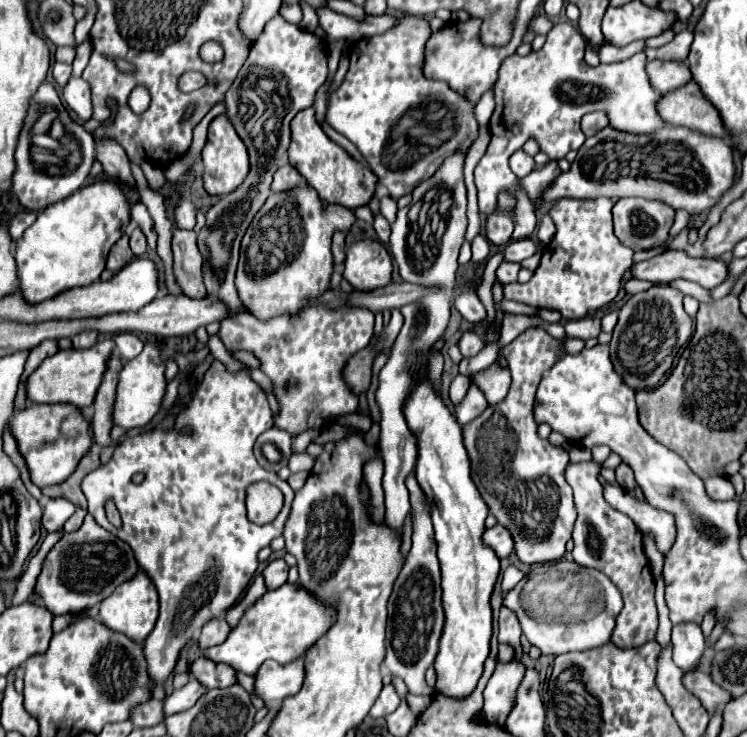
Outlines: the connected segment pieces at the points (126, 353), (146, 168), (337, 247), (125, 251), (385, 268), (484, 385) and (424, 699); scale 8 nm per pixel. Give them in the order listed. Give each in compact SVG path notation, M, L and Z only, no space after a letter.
M122 333L122 335L116 335L114 339L116 343L116 353L122 357L122 359L134 359L136 355L140 355L144 343L132 335L132 333Z
M142 161L140 167L142 167L144 177L148 179L148 183L150 183L150 187L152 187L154 191L164 185L166 179L164 179L164 173L162 173L162 169L160 169L158 165L154 165L154 163L150 163L150 161Z
M344 233L334 235L334 265L340 267L344 263Z
M124 235L114 247L112 247L112 251L110 251L110 255L108 255L108 269L112 269L112 271L118 271L120 267L124 267L130 259L134 257L134 253L132 253L132 249L130 249L130 245L128 245L128 235Z
M356 241L346 255L344 277L358 291L384 287L392 279L392 259L380 241Z
M490 365L488 369L470 375L470 383L480 387L480 391L484 393L488 403L496 403L496 401L502 401L504 393L508 393L510 373L508 373L508 369Z
M408 693L408 705L416 715L422 715L428 709L430 701L432 701L430 695L412 695L412 693Z

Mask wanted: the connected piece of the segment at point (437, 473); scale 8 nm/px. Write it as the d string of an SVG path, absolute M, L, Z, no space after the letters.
M426 377L408 397L404 415L408 427L418 437L416 479L426 497L432 501L432 523L438 543L438 561L442 567L442 605L446 613L446 623L440 637L440 651L434 661L434 691L452 699L464 699L476 689L484 669L484 661L490 653L490 595L500 573L500 561L480 541L488 507L480 499L480 493L472 483L470 461L462 443L460 425L456 423L456 417L448 411L448 407L442 403L440 393L432 389Z

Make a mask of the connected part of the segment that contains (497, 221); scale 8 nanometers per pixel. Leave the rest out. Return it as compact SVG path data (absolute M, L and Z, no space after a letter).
M502 191L498 197L496 211L486 217L486 239L494 245L506 245L514 231L512 207L516 207L516 197L512 197L512 193L508 195L508 191Z

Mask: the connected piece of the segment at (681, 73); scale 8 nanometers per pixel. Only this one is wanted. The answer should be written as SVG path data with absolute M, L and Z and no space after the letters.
M648 61L646 73L658 93L668 93L668 89L676 89L676 85L692 79L686 65L676 65L676 61Z

